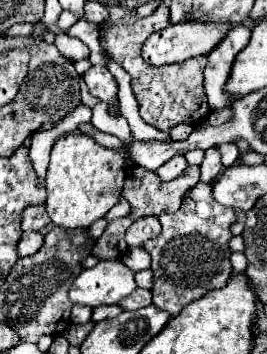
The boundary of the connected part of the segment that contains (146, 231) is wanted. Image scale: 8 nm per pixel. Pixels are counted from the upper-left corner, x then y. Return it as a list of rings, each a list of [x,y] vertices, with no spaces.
[[[158,217],[138,219],[136,223],[130,225],[130,229],[128,229],[128,233],[126,233],[126,243],[128,243],[130,247],[142,247],[148,239],[158,237],[160,231],[162,231],[162,227],[160,227]]]

